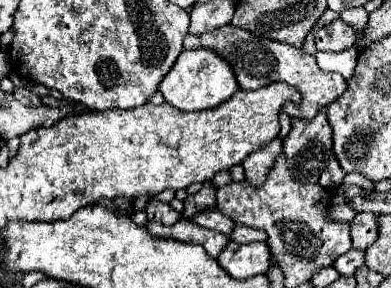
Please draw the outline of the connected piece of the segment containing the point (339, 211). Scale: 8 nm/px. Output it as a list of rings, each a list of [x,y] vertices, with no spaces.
[[[348,202],[330,208],[330,218],[332,218],[332,220],[338,220],[338,222],[350,222],[354,216],[356,216],[356,212],[348,206]]]

